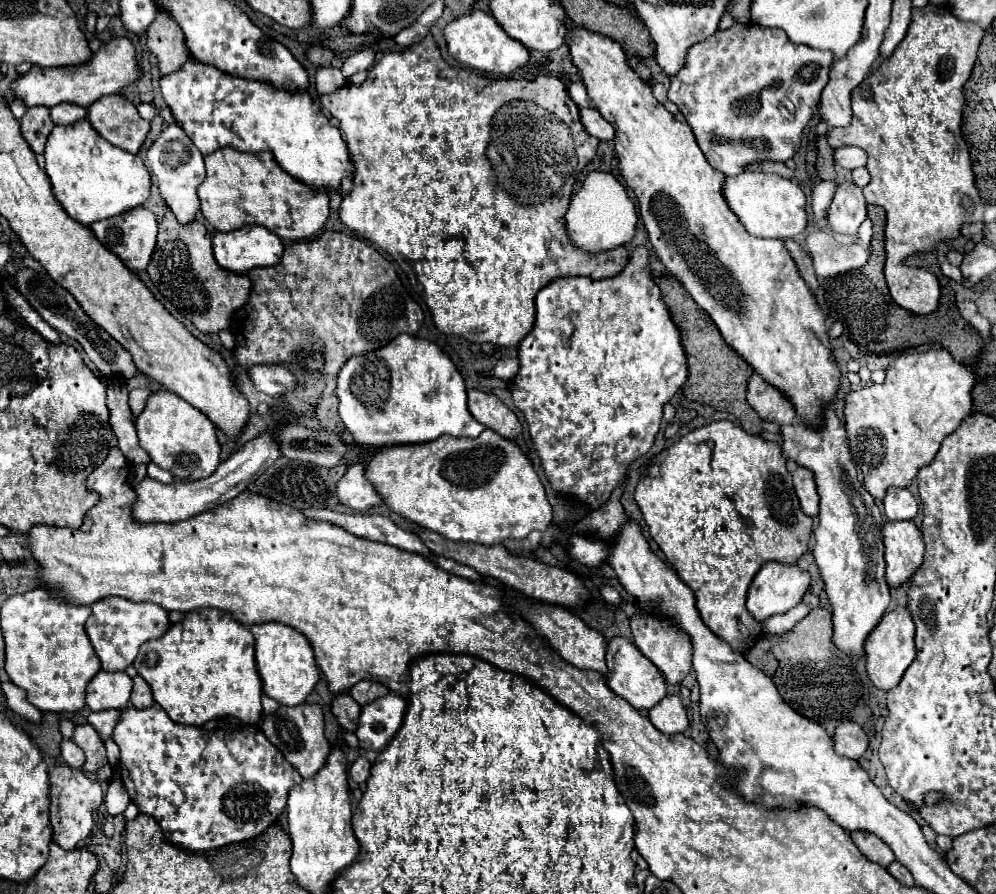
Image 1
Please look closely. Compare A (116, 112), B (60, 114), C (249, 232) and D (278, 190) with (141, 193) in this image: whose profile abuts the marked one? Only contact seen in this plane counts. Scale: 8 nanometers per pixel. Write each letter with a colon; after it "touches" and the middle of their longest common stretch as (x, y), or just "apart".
A: touches (107, 139)
B: touches (72, 123)
C: apart
D: apart

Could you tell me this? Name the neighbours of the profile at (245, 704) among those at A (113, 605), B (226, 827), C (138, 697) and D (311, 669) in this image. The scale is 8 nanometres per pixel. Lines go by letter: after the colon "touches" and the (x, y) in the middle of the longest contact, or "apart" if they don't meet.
A: touches (147, 641)
B: touches (173, 720)
C: touches (149, 686)
D: touches (255, 659)

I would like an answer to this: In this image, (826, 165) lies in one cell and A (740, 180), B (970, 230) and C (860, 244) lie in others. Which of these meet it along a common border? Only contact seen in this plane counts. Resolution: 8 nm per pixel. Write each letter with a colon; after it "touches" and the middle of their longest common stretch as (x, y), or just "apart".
A: apart
B: apart
C: apart

